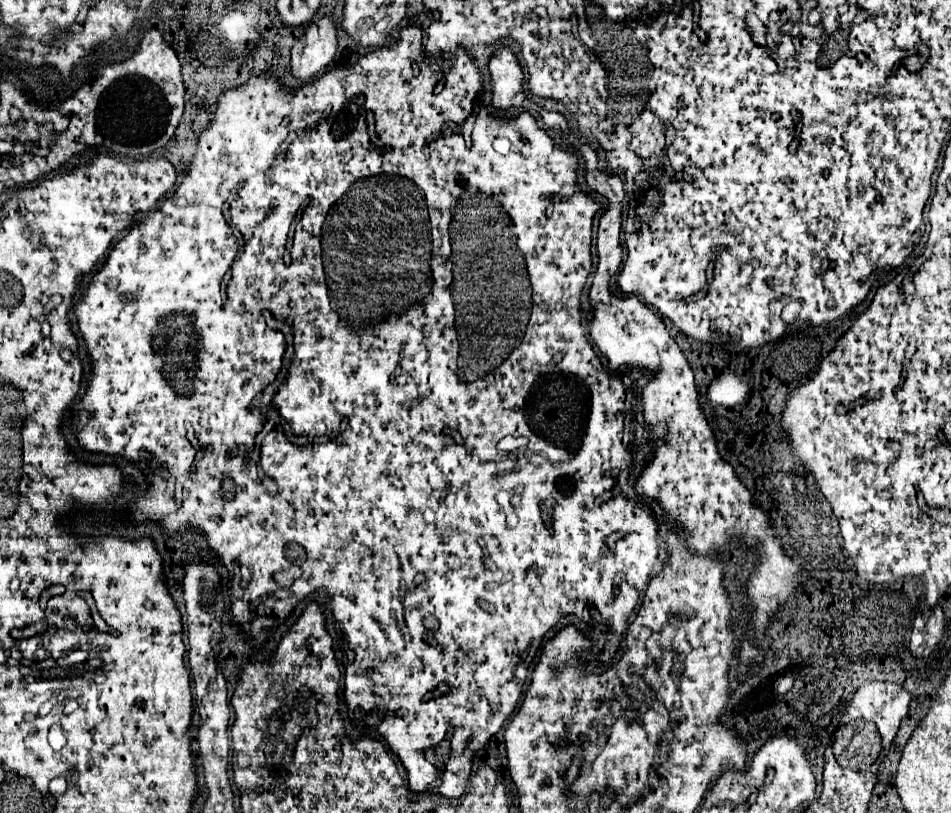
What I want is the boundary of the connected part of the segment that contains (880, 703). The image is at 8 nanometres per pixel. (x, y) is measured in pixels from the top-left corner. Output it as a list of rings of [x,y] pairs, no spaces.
[[[868,682],[868,684],[860,686],[854,692],[844,716],[860,716],[864,720],[872,720],[880,728],[884,752],[888,752],[902,718],[908,714],[910,694],[904,688],[888,682]]]

